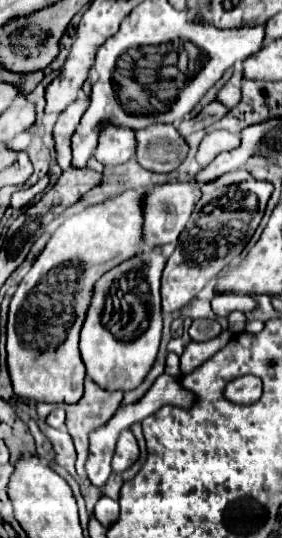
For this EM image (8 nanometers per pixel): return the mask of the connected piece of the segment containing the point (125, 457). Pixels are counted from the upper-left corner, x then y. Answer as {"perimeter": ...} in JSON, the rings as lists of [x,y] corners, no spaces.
{"perimeter":[[[129,428],[121,432],[119,440],[117,440],[117,448],[113,454],[113,470],[127,470],[129,466],[133,466],[139,458],[139,446],[137,440]]]}

